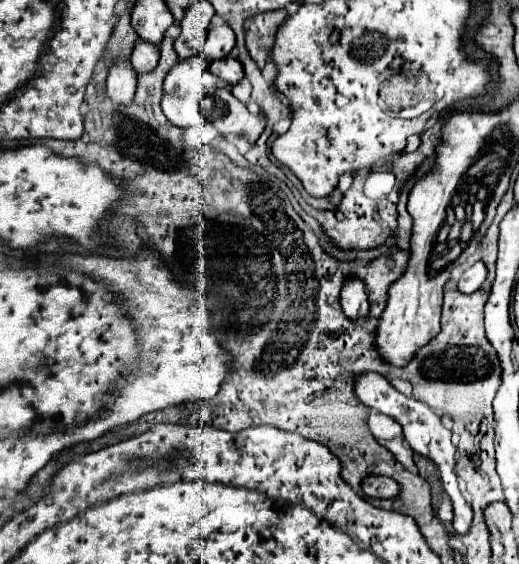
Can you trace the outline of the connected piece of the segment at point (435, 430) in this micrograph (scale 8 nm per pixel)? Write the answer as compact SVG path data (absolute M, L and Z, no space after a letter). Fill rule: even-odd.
M365 372L365 374L359 374L355 378L355 394L357 398L369 406L371 410L375 412L381 412L381 414L387 414L391 416L393 420L397 420L401 426L403 426L403 436L405 440L409 442L409 446L435 462L435 466L439 468L439 474L441 474L441 482L443 482L443 488L445 492L449 494L451 502L453 502L453 510L455 510L455 520L453 520L453 528L459 532L459 534L467 534L471 524L473 524L473 510L471 506L465 502L465 498L461 496L459 488L457 488L457 474L455 474L455 444L451 442L451 432L449 428L443 426L441 418L423 402L411 398L411 396L405 396L401 394L387 378L383 378L381 374L377 372Z

